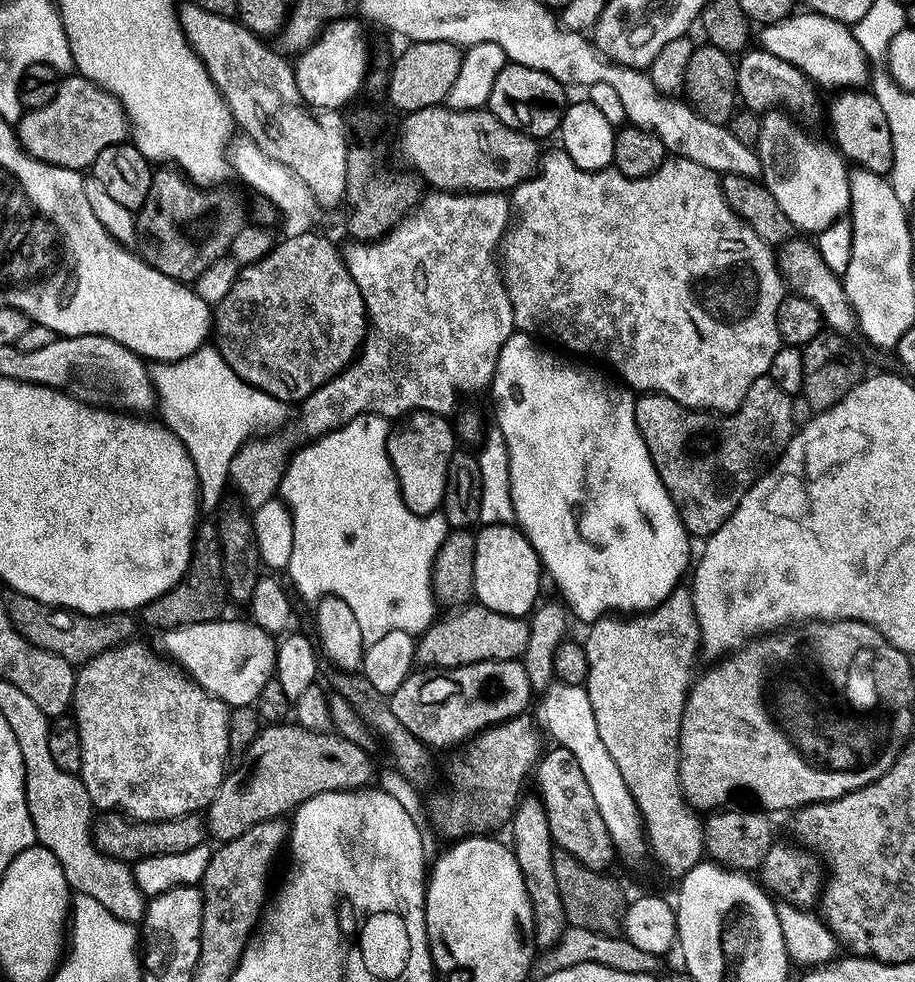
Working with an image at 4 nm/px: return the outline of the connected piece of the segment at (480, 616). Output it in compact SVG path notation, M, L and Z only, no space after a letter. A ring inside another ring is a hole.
M469 602L448 612L449 616L441 615L433 619L419 639L416 640L416 664L434 668L457 668L474 662L487 660L520 660L530 639L530 624L525 617L498 614L478 602Z

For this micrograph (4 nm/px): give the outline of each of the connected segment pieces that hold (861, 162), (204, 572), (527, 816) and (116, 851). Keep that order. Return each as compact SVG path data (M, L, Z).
M844 90L832 104L828 116L832 119L832 136L835 147L845 161L855 163L874 174L887 177L894 162L894 146L890 138L890 126L886 126L886 114L878 106L878 98L868 90Z
M201 523L196 530L194 541L194 559L179 584L172 587L166 594L154 598L143 608L138 616L145 620L152 628L167 630L181 628L187 624L201 624L207 620L217 619L224 608L224 600L229 599L228 589L224 586L220 555L220 529L215 523Z
M523 797L513 809L510 821L512 840L510 847L515 854L519 869L522 870L524 886L531 902L533 943L542 950L552 948L560 940L568 926L565 911L562 910L561 896L555 881L553 854L554 841L549 828L548 815L539 797Z
M123 814L109 815L109 820L104 820L95 825L94 839L96 847L107 856L116 860L135 862L146 858L157 858L158 855L172 855L185 853L192 850L206 840L206 820L203 815L176 816L173 820L133 820Z

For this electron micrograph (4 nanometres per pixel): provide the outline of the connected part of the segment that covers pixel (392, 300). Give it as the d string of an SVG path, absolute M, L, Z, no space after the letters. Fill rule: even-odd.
M432 190L429 196L425 195L419 201L415 210L409 211L400 217L383 236L379 239L372 238L367 242L352 242L347 249L343 249L344 264L350 270L354 282L364 299L364 310L368 313L370 325L364 343L360 345L360 351L355 360L344 368L338 375L327 380L322 387L314 390L299 405L300 428L305 432L305 437L315 438L323 436L325 432L333 432L335 428L348 424L359 416L386 416L395 418L407 417L414 412L452 412L456 403L463 396L471 392L480 392L483 388L492 388L496 378L496 367L498 366L498 354L502 346L506 346L506 338L510 338L516 328L514 322L514 310L510 302L508 288L504 284L501 265L498 263L498 245L503 241L510 227L510 200L507 195L498 192L470 192L467 190Z

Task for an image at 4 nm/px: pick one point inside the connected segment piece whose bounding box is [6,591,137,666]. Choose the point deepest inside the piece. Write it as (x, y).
(77, 637)

